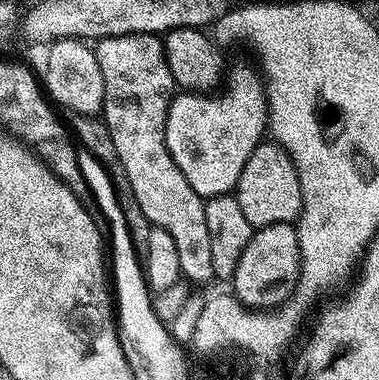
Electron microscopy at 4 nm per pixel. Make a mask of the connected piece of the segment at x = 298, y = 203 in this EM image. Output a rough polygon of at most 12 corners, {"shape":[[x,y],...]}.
{"shape":[[274,140],[250,152],[236,199],[253,228],[304,211],[294,160]]}

